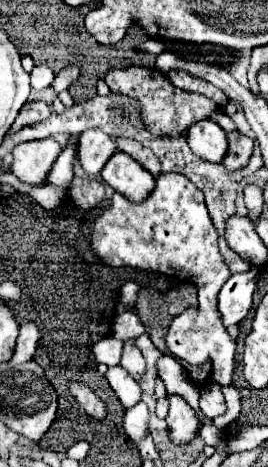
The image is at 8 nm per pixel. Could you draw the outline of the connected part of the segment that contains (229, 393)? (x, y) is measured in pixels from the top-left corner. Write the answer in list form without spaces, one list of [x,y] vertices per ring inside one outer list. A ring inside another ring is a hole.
[[[224,385],[222,387],[222,393],[226,397],[228,409],[226,409],[226,413],[222,417],[216,417],[214,419],[214,425],[218,429],[224,429],[228,423],[232,423],[238,417],[238,413],[240,413],[240,401],[242,401],[242,393],[234,385]]]

